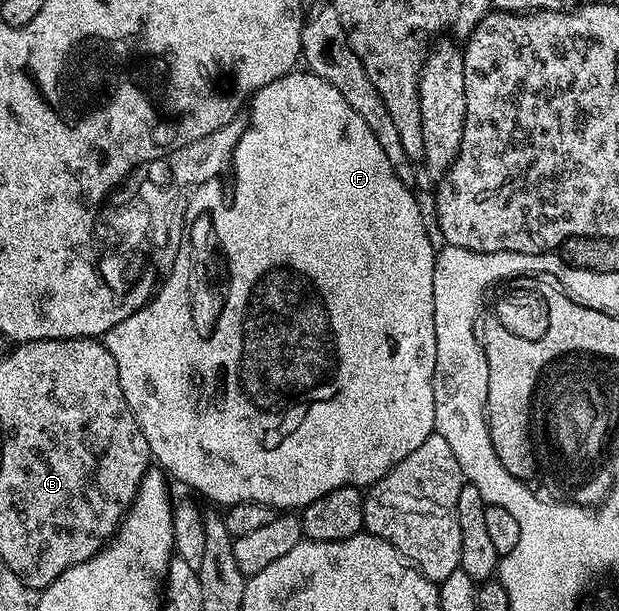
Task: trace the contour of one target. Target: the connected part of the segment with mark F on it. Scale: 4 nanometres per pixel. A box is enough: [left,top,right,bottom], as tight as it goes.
[103,70,435,510]

